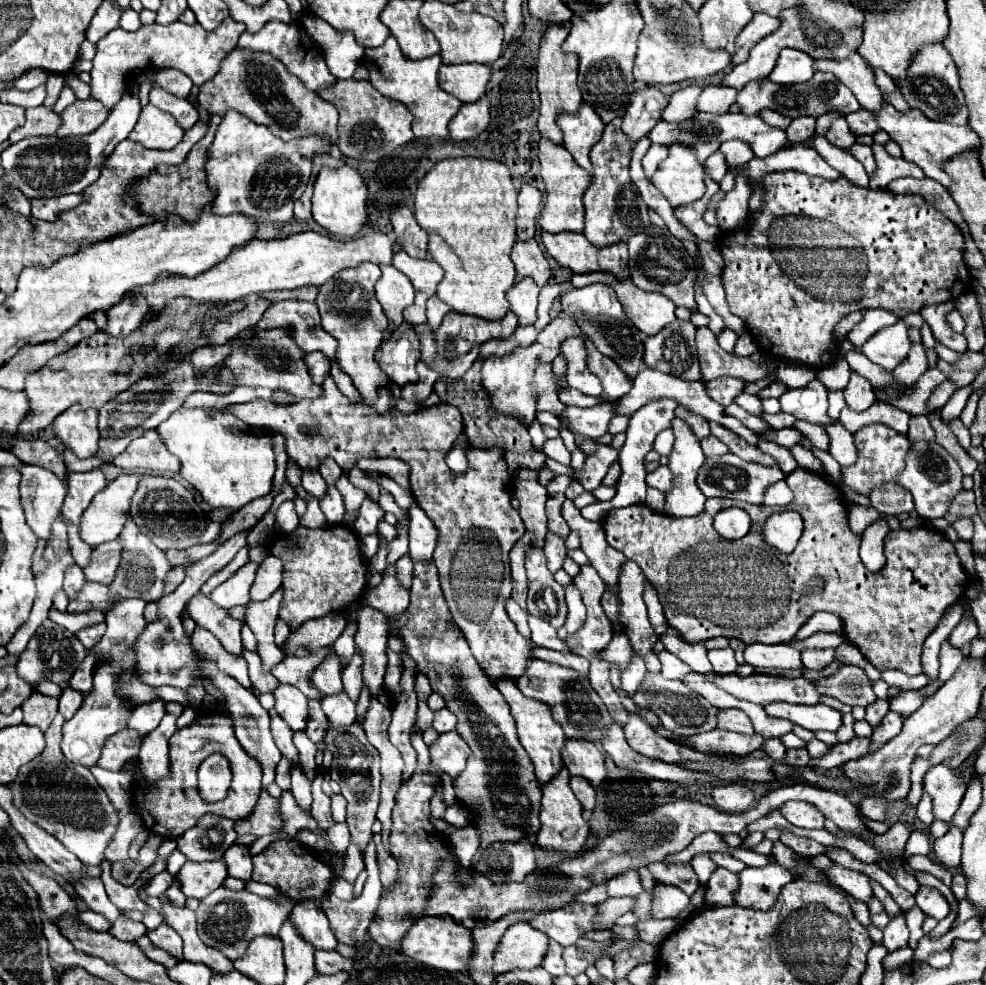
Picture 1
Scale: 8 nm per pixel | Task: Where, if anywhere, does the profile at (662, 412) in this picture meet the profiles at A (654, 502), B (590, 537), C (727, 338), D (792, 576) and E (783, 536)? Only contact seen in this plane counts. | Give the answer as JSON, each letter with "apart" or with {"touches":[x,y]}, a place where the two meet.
{"A":{"touches":[645,494]},"B":{"touches":[586,518]},"C":"apart","D":{"touches":[621,507]},"E":"apart"}

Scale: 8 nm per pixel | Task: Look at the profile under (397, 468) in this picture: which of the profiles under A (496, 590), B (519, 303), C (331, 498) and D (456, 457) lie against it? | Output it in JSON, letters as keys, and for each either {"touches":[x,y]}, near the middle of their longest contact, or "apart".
{"A":{"touches":[392,457]},"B":"apart","C":"apart","D":"apart"}

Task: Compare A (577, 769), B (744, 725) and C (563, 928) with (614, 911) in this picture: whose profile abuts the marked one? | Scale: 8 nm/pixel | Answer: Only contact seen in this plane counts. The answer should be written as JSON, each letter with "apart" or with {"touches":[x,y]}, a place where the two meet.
{"A":"apart","B":"apart","C":{"touches":[596,918]}}

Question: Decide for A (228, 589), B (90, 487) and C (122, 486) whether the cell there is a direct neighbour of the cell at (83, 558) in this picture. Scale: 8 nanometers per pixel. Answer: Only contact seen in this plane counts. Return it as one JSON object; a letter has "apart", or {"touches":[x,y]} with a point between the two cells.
{"A":"apart","B":{"touches":[70,522]},"C":{"touches":[82,539]}}

